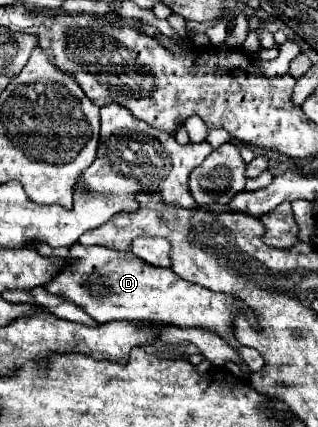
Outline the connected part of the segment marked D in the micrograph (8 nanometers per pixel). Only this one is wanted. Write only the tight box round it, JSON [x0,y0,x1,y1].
[27,240,264,372]

